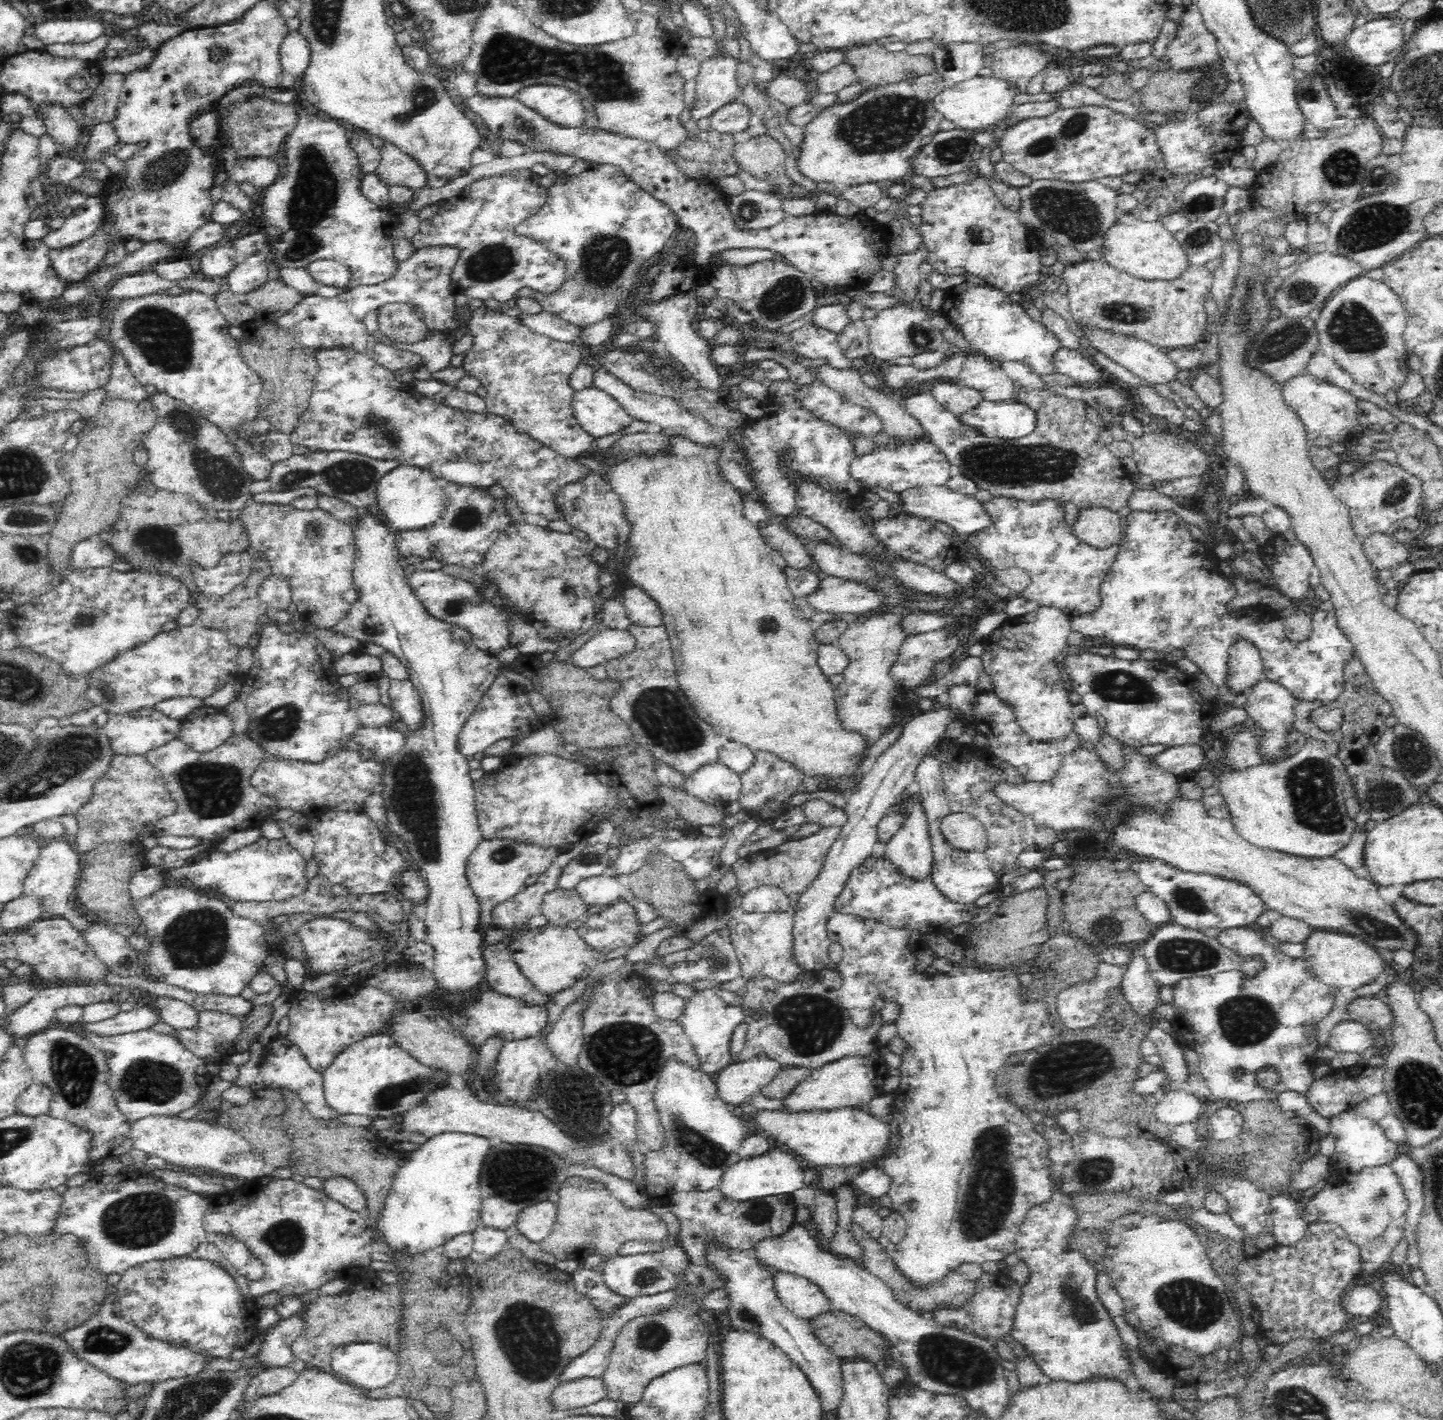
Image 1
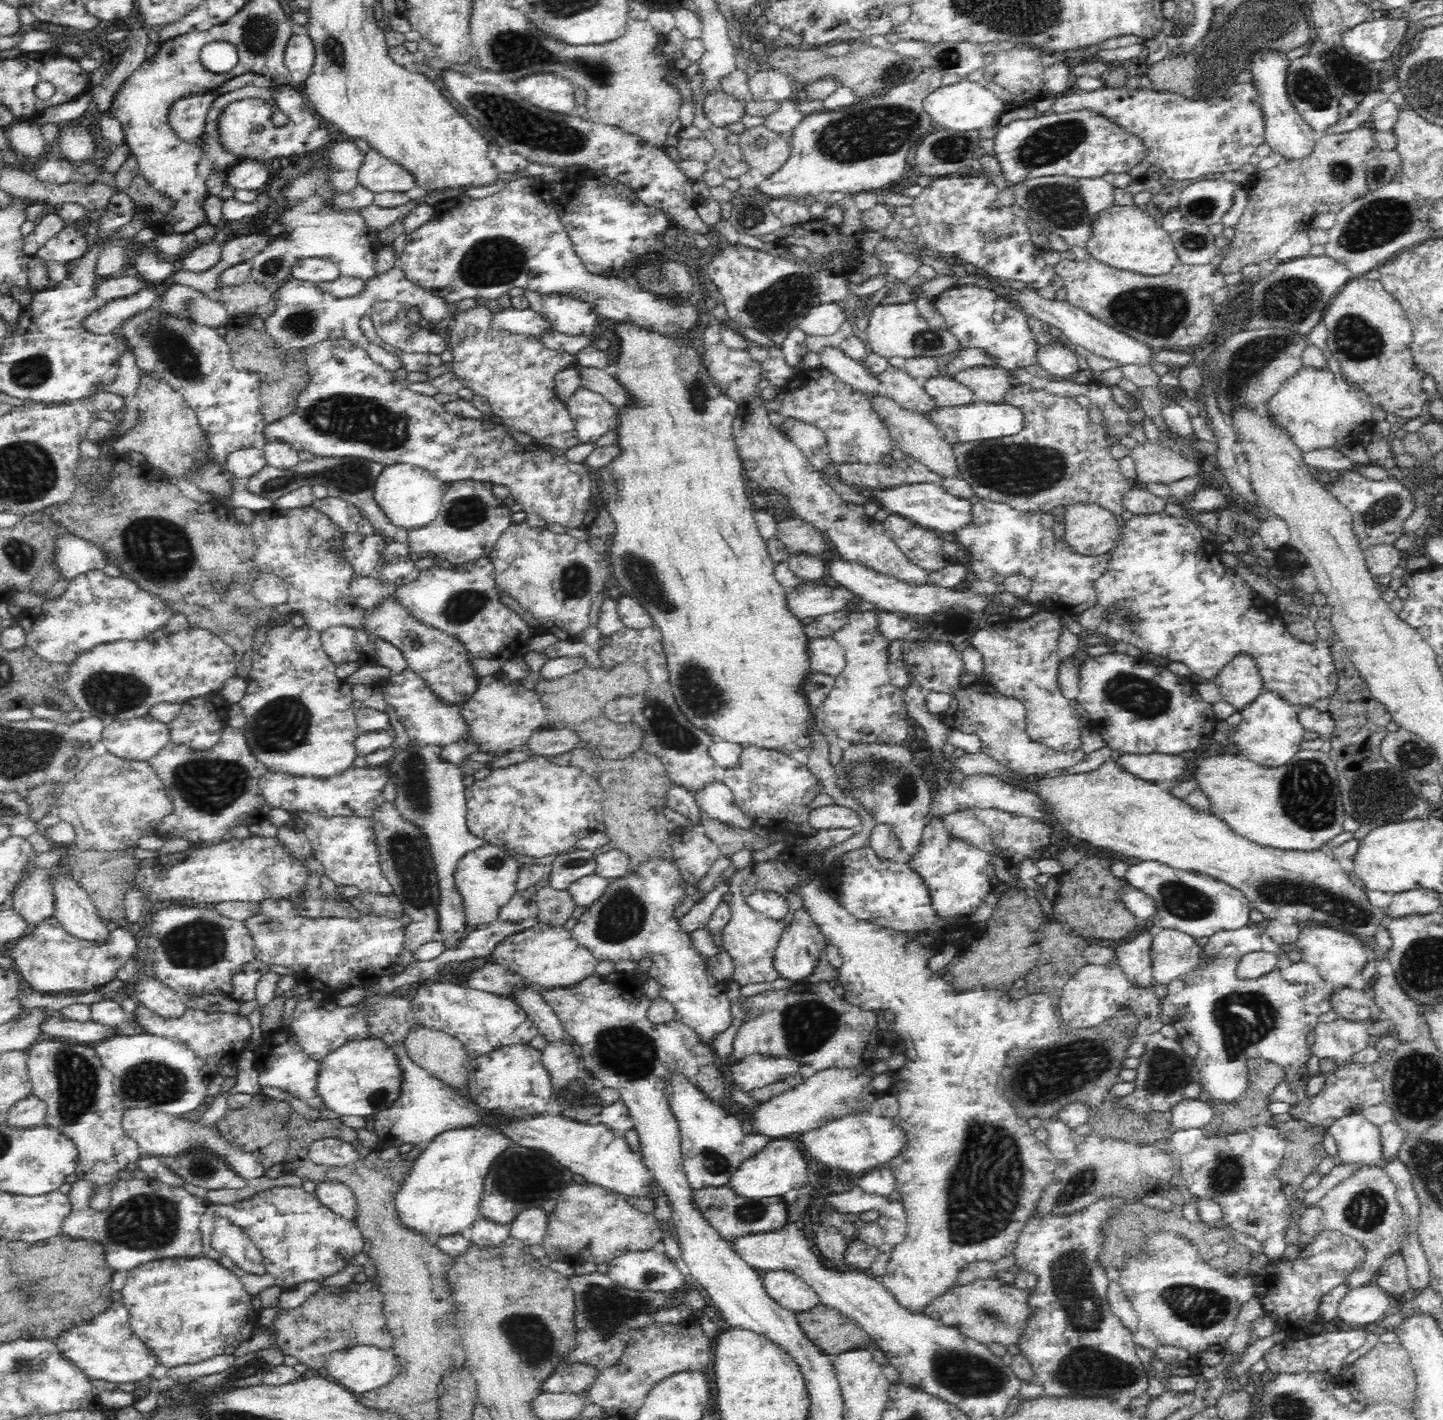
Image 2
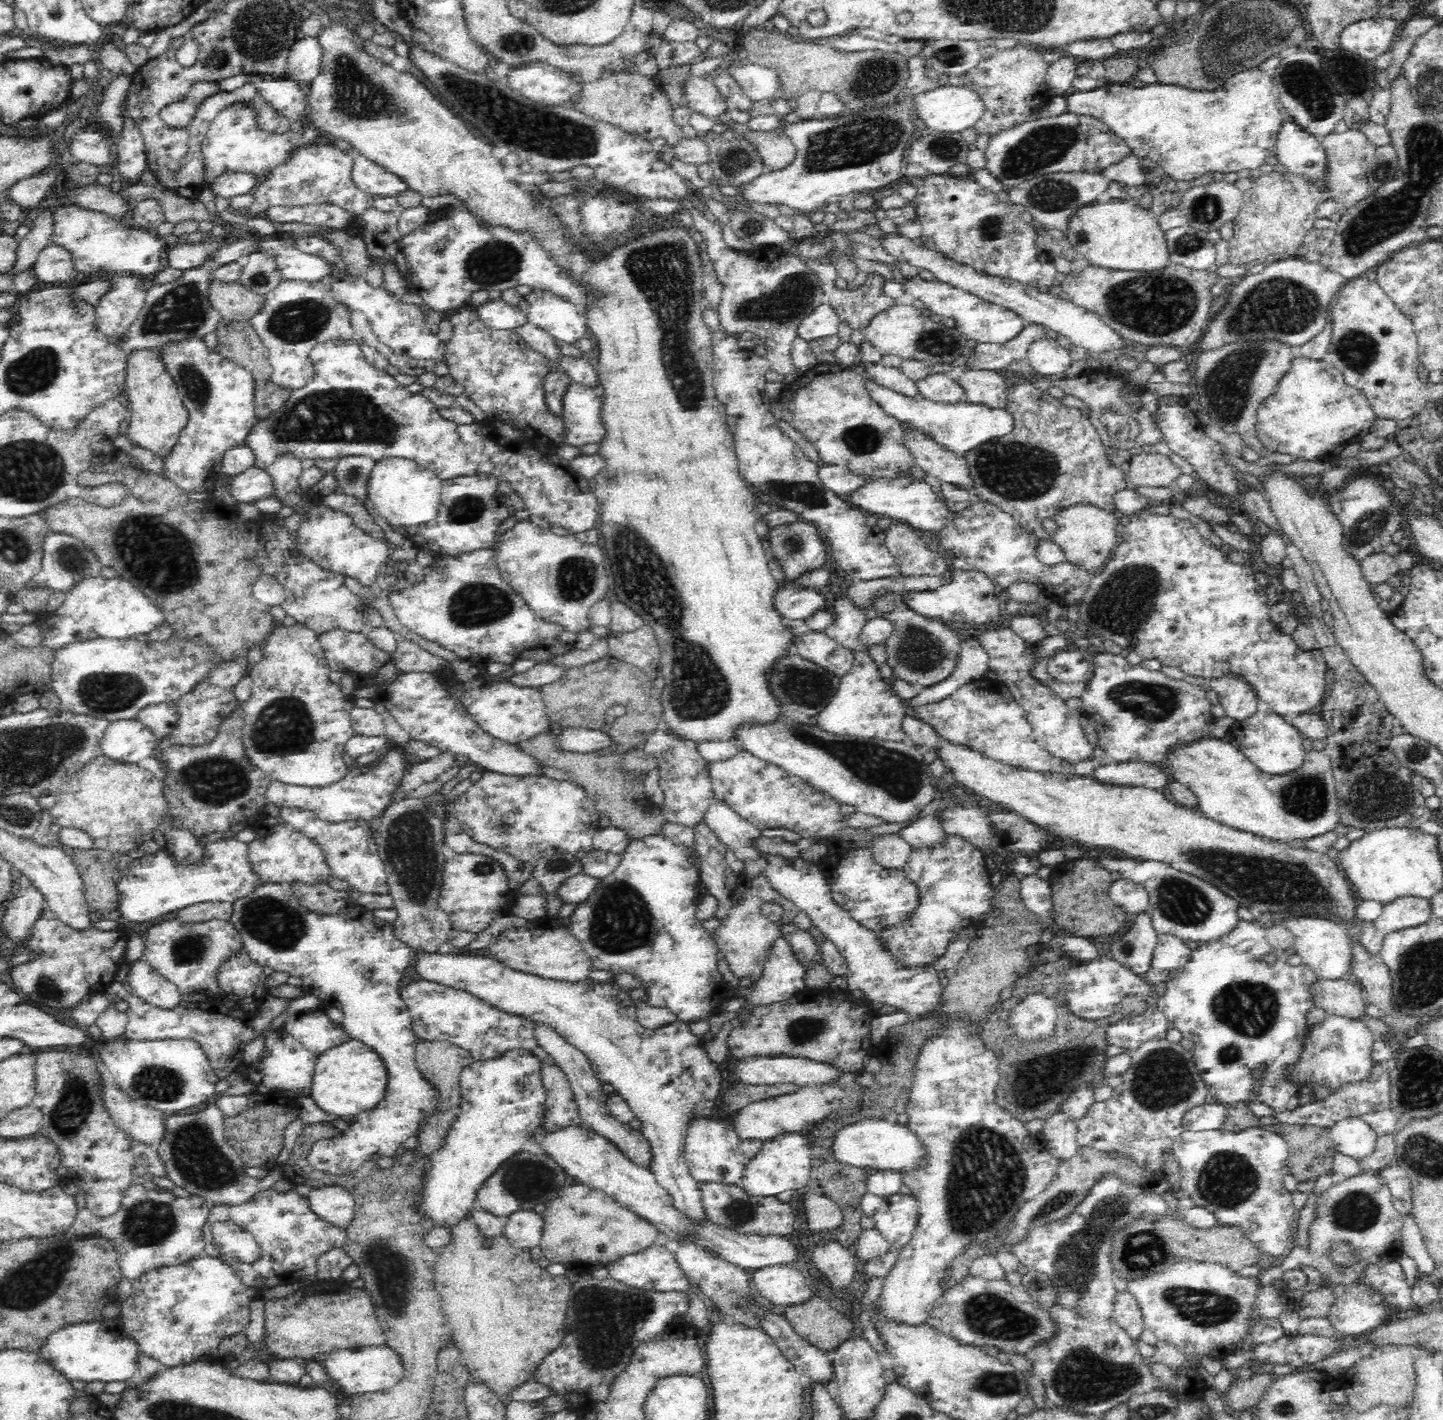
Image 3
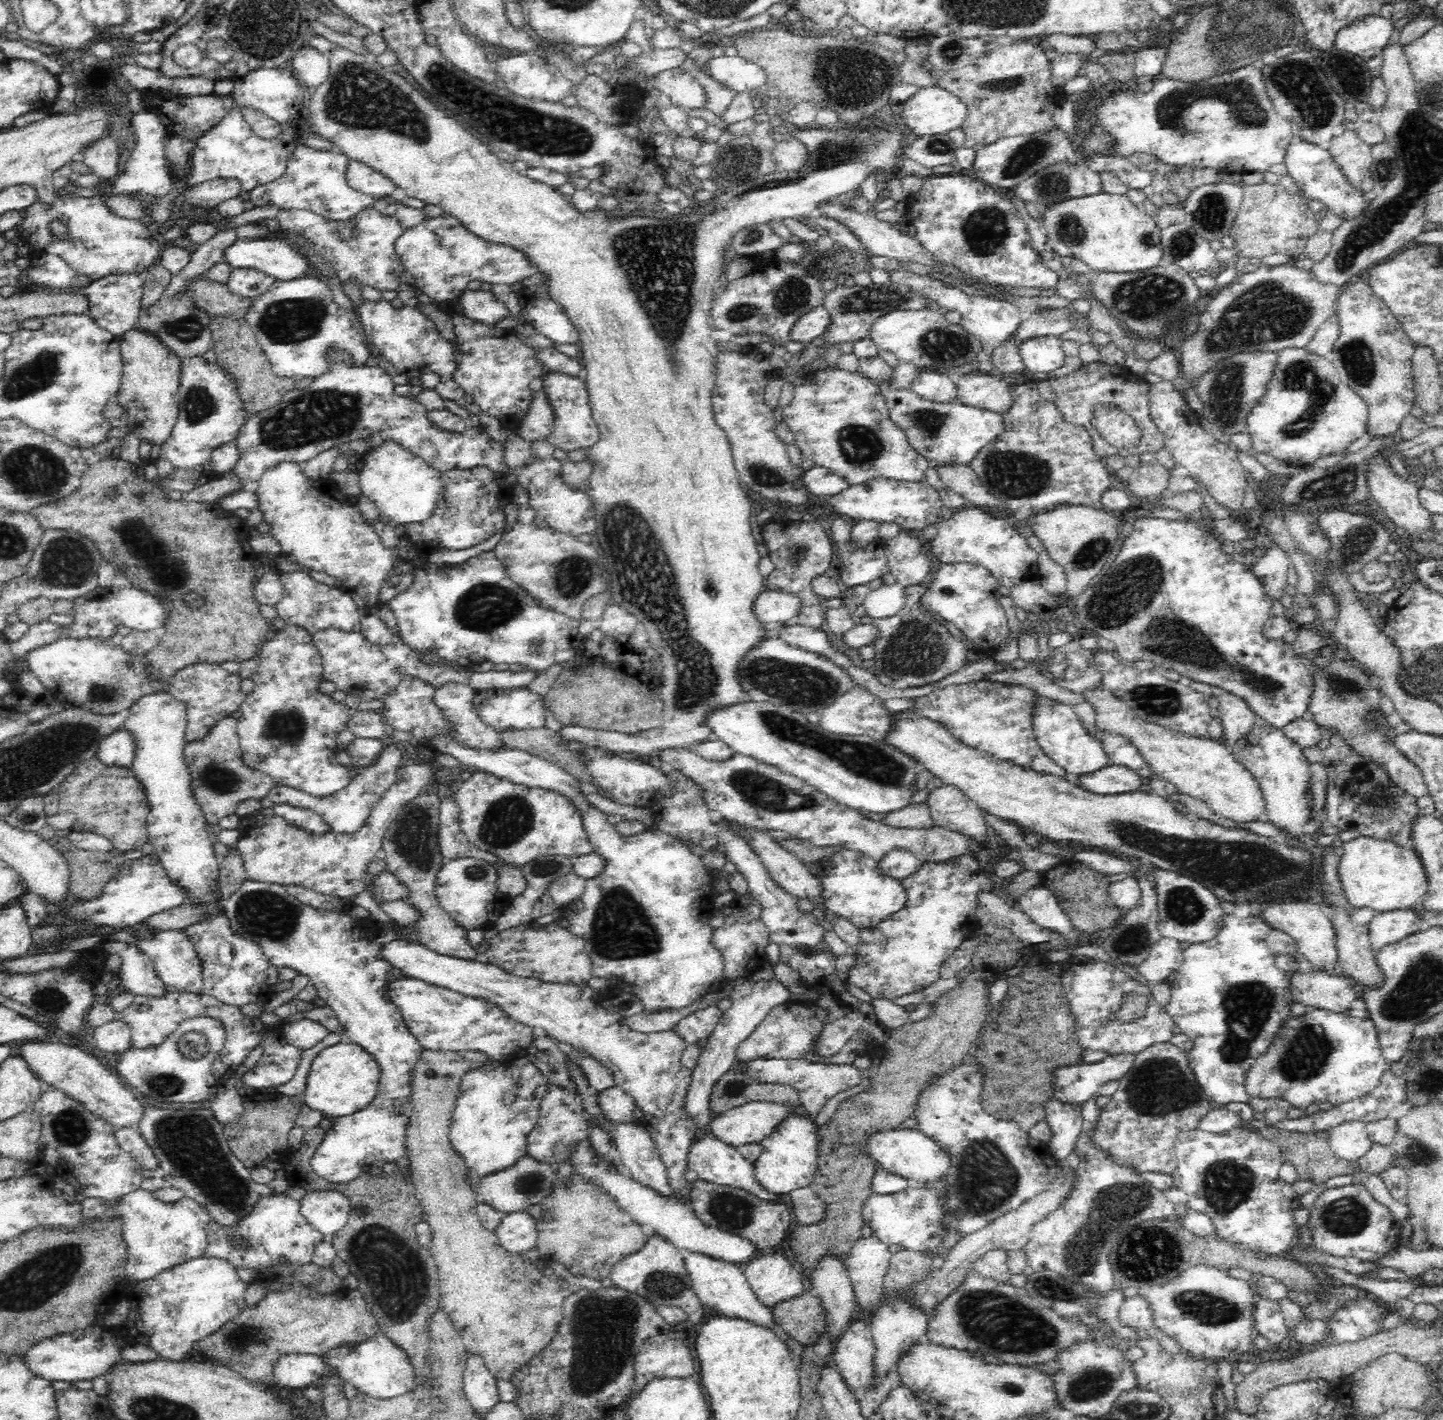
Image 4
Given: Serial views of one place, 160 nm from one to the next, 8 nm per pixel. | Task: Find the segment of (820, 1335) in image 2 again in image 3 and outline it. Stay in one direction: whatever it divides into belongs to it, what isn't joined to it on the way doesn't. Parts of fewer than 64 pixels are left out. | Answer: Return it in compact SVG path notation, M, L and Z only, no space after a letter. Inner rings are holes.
M816 1296L810 1298L806 1304L798 1304L798 1307L786 1307L784 1317L804 1341L824 1352L836 1351L846 1343L853 1336L855 1327L849 1314L838 1312L826 1300Z

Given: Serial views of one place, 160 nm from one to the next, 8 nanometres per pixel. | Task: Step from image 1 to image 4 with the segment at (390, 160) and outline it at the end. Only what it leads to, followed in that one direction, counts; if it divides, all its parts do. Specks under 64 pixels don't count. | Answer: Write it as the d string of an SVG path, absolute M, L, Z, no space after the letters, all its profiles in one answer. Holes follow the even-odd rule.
M358 160L349 162L346 180L354 190L369 194L375 199L390 196L397 187L390 178Z

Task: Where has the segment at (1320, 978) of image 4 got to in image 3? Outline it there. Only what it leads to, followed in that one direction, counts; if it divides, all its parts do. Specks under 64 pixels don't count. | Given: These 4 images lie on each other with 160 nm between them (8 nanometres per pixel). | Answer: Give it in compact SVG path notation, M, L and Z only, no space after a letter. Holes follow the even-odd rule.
M1346 979L1338 981L1321 980L1320 983L1312 986L1314 1001L1329 1015L1343 1016L1358 1020L1366 1013L1366 1001L1362 998L1362 988L1356 983L1348 982Z

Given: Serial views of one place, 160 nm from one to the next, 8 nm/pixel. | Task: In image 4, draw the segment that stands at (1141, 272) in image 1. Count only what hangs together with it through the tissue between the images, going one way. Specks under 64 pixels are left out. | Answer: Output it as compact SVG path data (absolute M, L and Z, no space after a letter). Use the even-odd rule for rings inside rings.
M1100 193L1084 198L1064 200L1056 206L1044 209L1040 216L1044 231L1047 234L1046 244L1057 254L1078 258L1089 268L1100 272L1134 272L1148 270L1163 264L1163 250L1161 245L1161 231L1156 226L1154 217L1145 213L1144 208L1139 208L1132 203L1129 196Z

